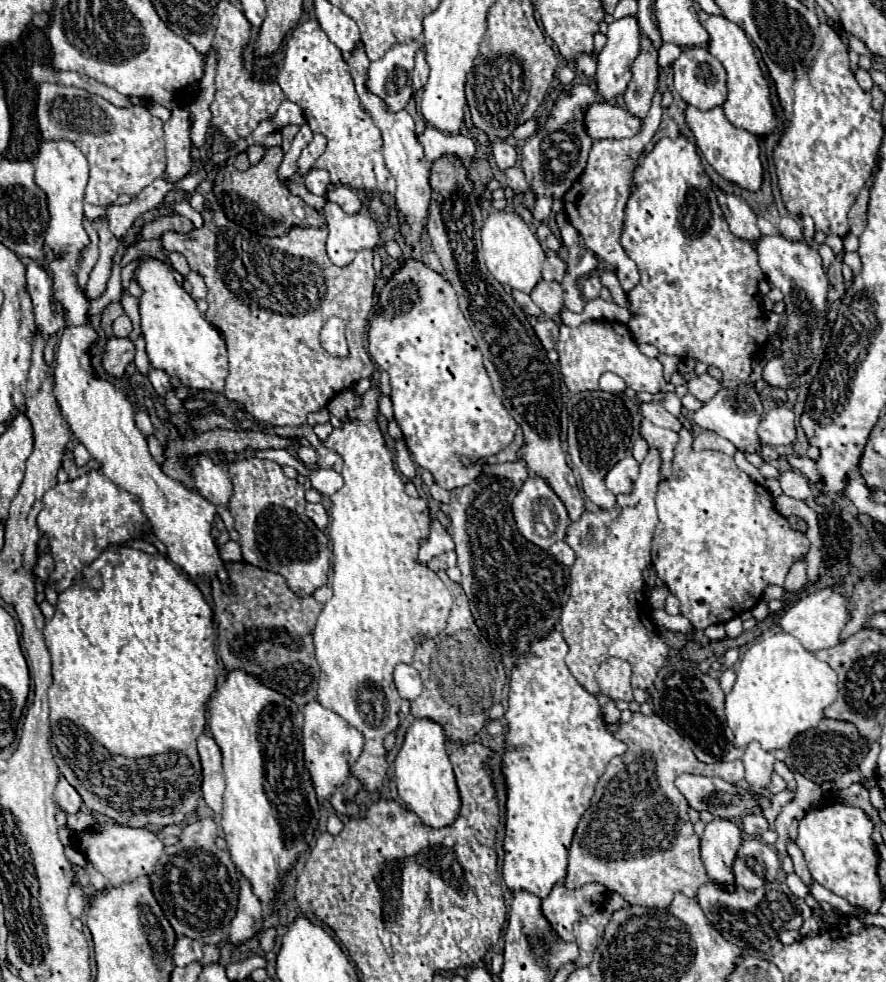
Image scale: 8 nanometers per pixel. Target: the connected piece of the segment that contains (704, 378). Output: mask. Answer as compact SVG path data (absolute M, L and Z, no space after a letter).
M702 373L700 377L692 377L688 381L688 391L698 397L700 401L710 401L716 391L722 389L722 383L714 379L710 373Z

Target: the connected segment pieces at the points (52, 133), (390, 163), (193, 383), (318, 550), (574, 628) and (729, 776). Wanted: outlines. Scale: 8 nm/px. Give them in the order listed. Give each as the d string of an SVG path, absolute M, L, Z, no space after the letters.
M42 83L38 89L36 117L44 139L70 139L86 155L90 181L84 199L92 205L108 207L122 193L134 197L164 175L166 155L162 121L150 115L142 105L122 109L78 87Z
M360 43L360 49L356 49L356 53L350 53L350 57L346 59L348 63L348 71L354 79L356 85L356 93L362 101L362 107L368 111L368 115L374 119L376 127L382 133L384 139L384 159L386 159L386 167L392 173L392 177L396 179L396 209L398 209L398 217L402 219L400 231L402 237L406 241L406 245L414 247L420 241L420 233L424 229L424 221L428 217L428 203L430 203L430 185L428 185L428 175L430 175L430 163L424 159L424 151L422 145L416 139L414 133L414 121L408 115L408 111L396 111L392 113L388 109L388 105L384 105L384 101L380 101L380 97L376 97L374 93L368 93L366 87L366 79L368 79L368 65L370 59L364 53L364 45Z
M142 259L136 281L144 289L140 297L140 317L150 367L178 377L188 389L222 393L228 375L224 335L200 315L194 299L174 281L168 265L156 259Z
M258 457L230 463L228 475L230 475L230 481L234 485L234 495L230 499L230 513L236 521L234 529L240 533L238 545L242 549L244 561L254 565L254 567L260 567L264 571L280 573L288 581L288 587L298 597L310 597L318 587L326 585L326 573L330 569L328 537L304 513L306 487L302 483L298 483L296 479L286 477L278 463L268 461L268 459L258 459Z
M652 447L646 455L646 459L640 463L640 475L634 483L634 489L630 495L618 495L616 505L612 509L598 509L598 511L584 511L578 521L572 521L566 531L566 543L574 549L576 561L570 567L570 599L562 609L562 633L570 647L566 655L566 665L570 673L576 677L576 681L596 695L598 685L594 681L594 673L608 657L626 659L632 665L632 687L648 689L656 673L664 667L664 661L668 657L668 645L658 635L654 623L652 623L652 607L648 605L648 597L644 593L644 577L642 569L650 563L650 543L652 533L658 521L656 507L654 507L654 495L662 481L660 477L660 451Z
M638 711L628 723L612 723L606 725L606 729L618 741L626 743L628 749L622 757L610 761L606 773L596 785L590 807L584 811L578 823L568 857L566 887L576 889L596 881L602 883L608 891L622 895L630 905L642 907L668 907L674 893L696 897L696 889L710 879L700 861L700 837L694 833L694 825L688 819L688 801L684 801L684 795L676 789L674 779L682 773L700 773L706 777L722 777L728 783L738 783L744 779L742 761L716 761L712 765L704 765L696 759L684 737L680 737L680 733L676 733L676 729L664 723L658 715L646 717Z

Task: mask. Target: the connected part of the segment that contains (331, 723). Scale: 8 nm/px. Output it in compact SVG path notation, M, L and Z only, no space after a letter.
M310 701L308 705L304 705L302 715L304 715L302 733L304 733L306 769L312 775L318 799L324 801L324 799L330 797L330 793L338 785L342 785L348 779L350 763L354 763L358 759L358 755L362 751L362 745L364 745L364 737L358 729L348 725L338 713L334 713L332 709L322 707L318 701Z

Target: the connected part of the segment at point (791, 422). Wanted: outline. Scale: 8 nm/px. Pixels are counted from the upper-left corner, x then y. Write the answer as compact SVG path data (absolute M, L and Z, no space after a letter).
M776 407L766 413L758 425L762 443L772 447L786 447L796 441L796 415L786 407Z

